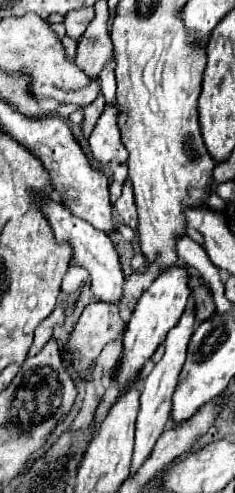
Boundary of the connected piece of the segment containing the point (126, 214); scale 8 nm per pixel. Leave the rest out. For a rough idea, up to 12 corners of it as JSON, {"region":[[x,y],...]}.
{"region":[[130,181],[114,203],[118,217],[130,229],[138,227],[138,207]]}

